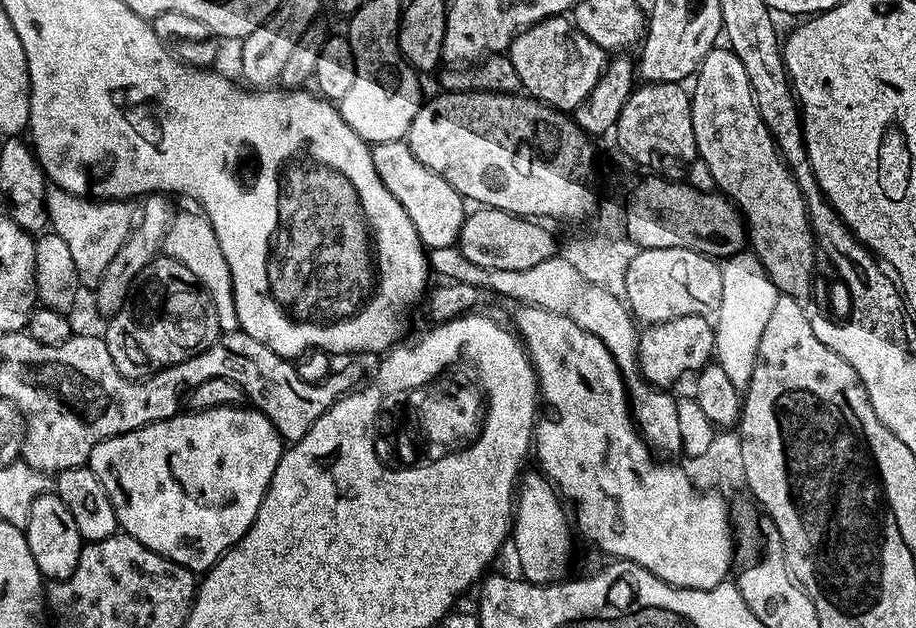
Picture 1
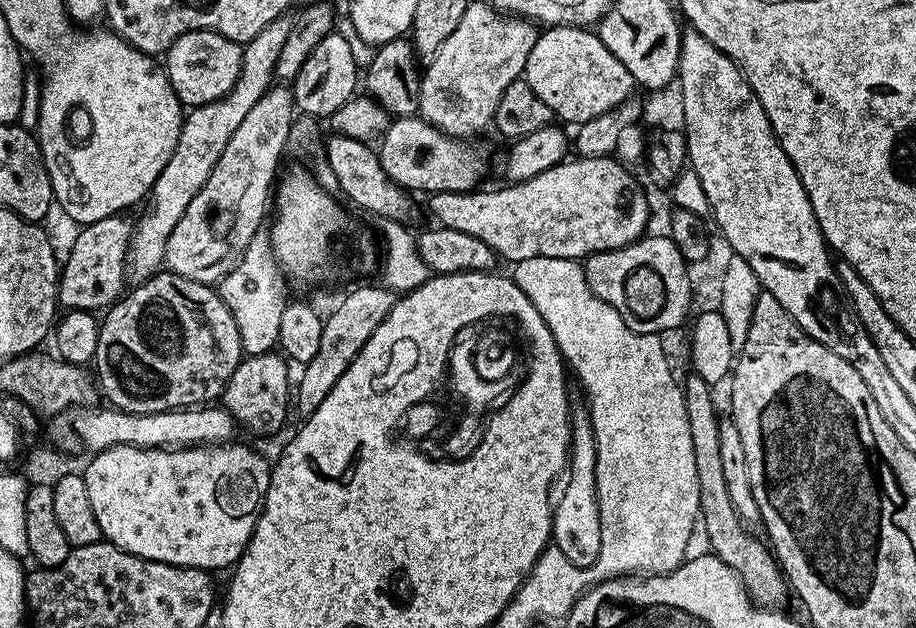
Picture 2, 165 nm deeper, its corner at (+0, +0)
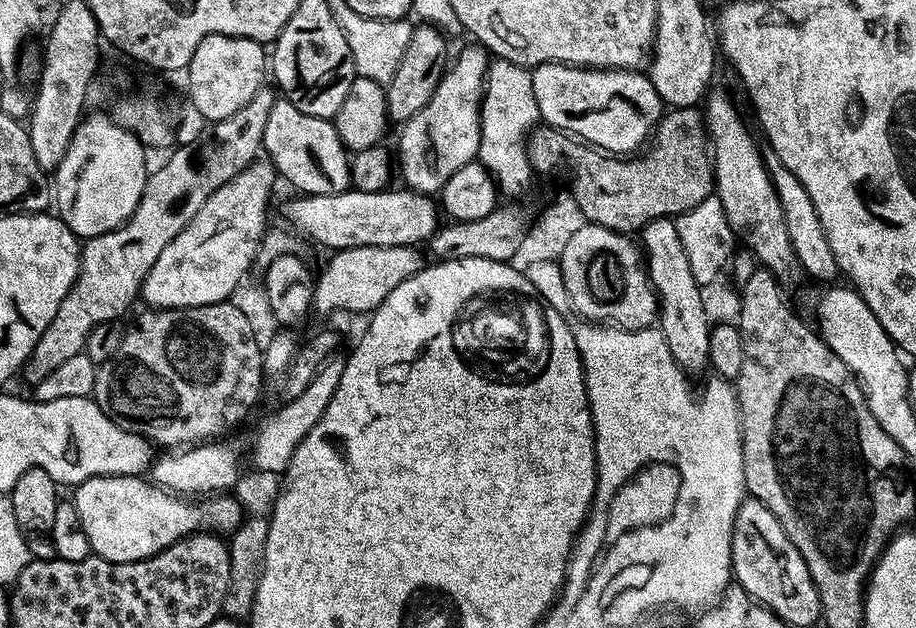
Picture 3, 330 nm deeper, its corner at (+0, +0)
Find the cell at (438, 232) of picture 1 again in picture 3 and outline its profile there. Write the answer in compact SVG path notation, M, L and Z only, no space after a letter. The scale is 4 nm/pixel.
M283 98L277 99L274 110L270 110L270 119L266 121L262 148L267 159L275 165L276 172L285 176L297 188L297 193L329 196L349 191L352 183L350 153L338 138L332 120L302 114L298 106Z

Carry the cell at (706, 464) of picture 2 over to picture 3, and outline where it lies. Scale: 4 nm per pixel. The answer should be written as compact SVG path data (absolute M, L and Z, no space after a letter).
M665 218L650 222L639 233L638 240L648 265L652 289L656 291L656 301L660 303L658 331L666 338L666 346L670 346L670 354L675 358L676 365L689 377L695 378L703 368L709 367L714 325L706 318L701 286L695 281L675 219Z

